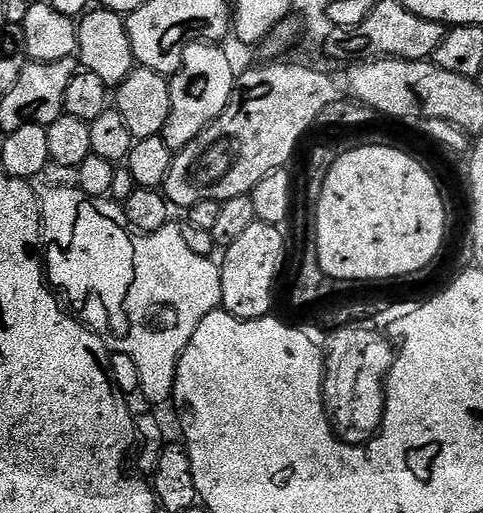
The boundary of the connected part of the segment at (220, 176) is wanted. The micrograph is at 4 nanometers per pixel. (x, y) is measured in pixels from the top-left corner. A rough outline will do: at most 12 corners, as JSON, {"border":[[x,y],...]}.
{"border":[[315,67],[242,72],[162,185],[189,209],[250,195],[341,98]]}

